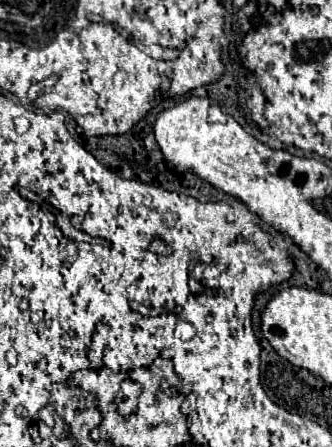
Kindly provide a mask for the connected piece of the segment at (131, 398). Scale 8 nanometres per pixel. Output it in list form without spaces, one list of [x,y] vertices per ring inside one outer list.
[[[126,380],[126,382],[122,382],[122,388],[120,388],[120,394],[122,394],[122,398],[124,398],[124,404],[136,404],[136,400],[138,400],[138,396],[140,396],[140,384],[136,384],[136,382],[132,382],[132,380]]]

